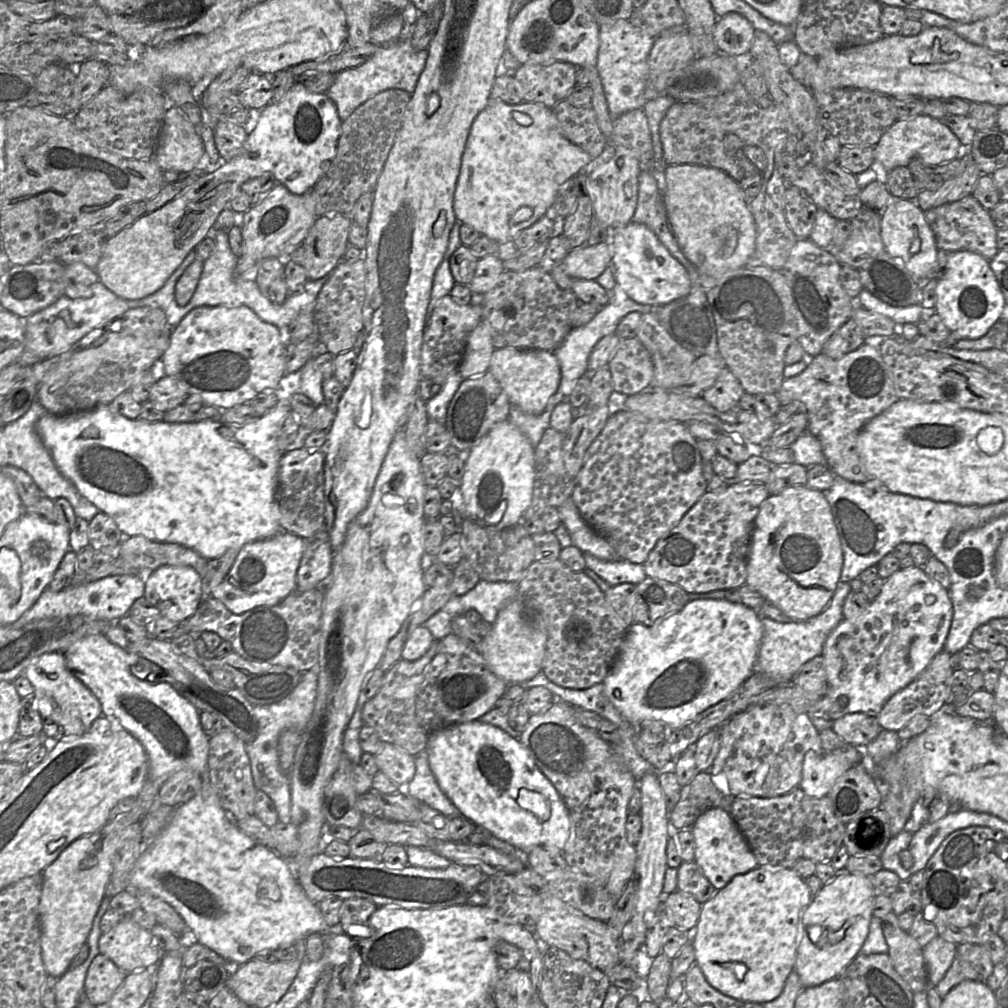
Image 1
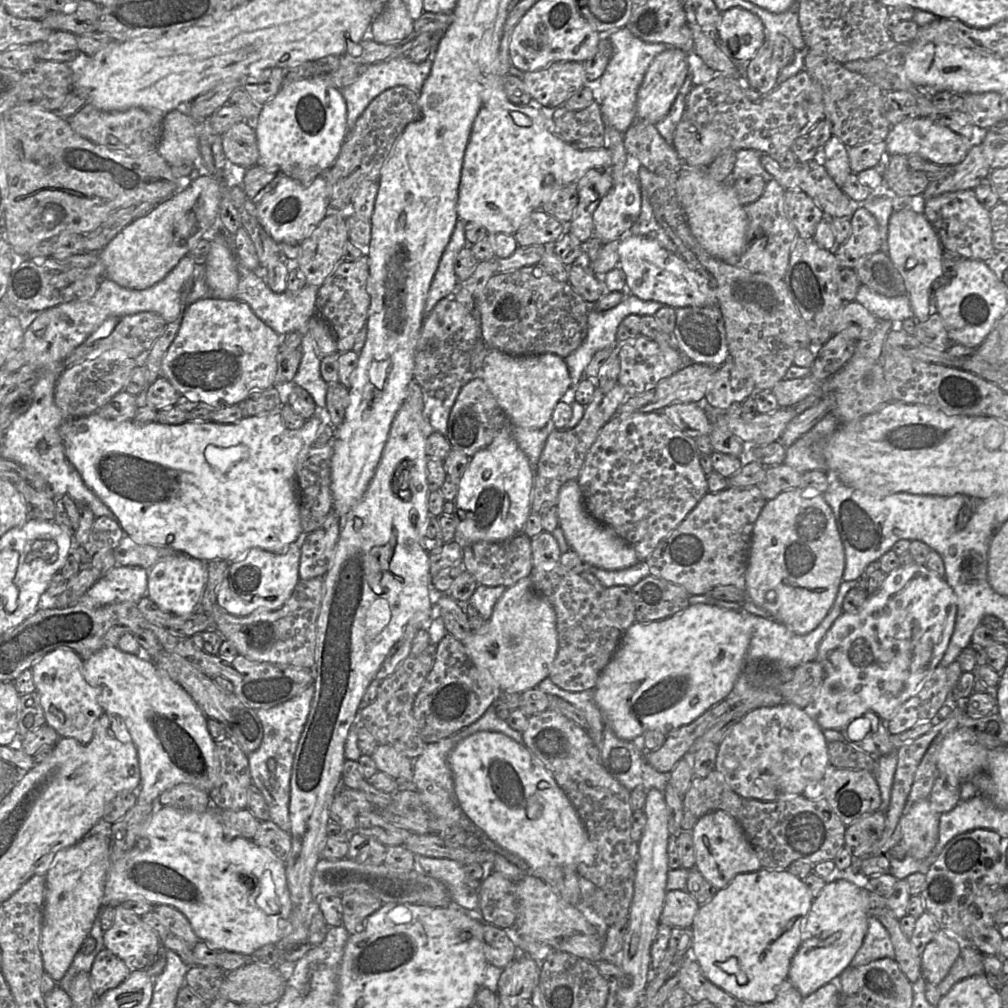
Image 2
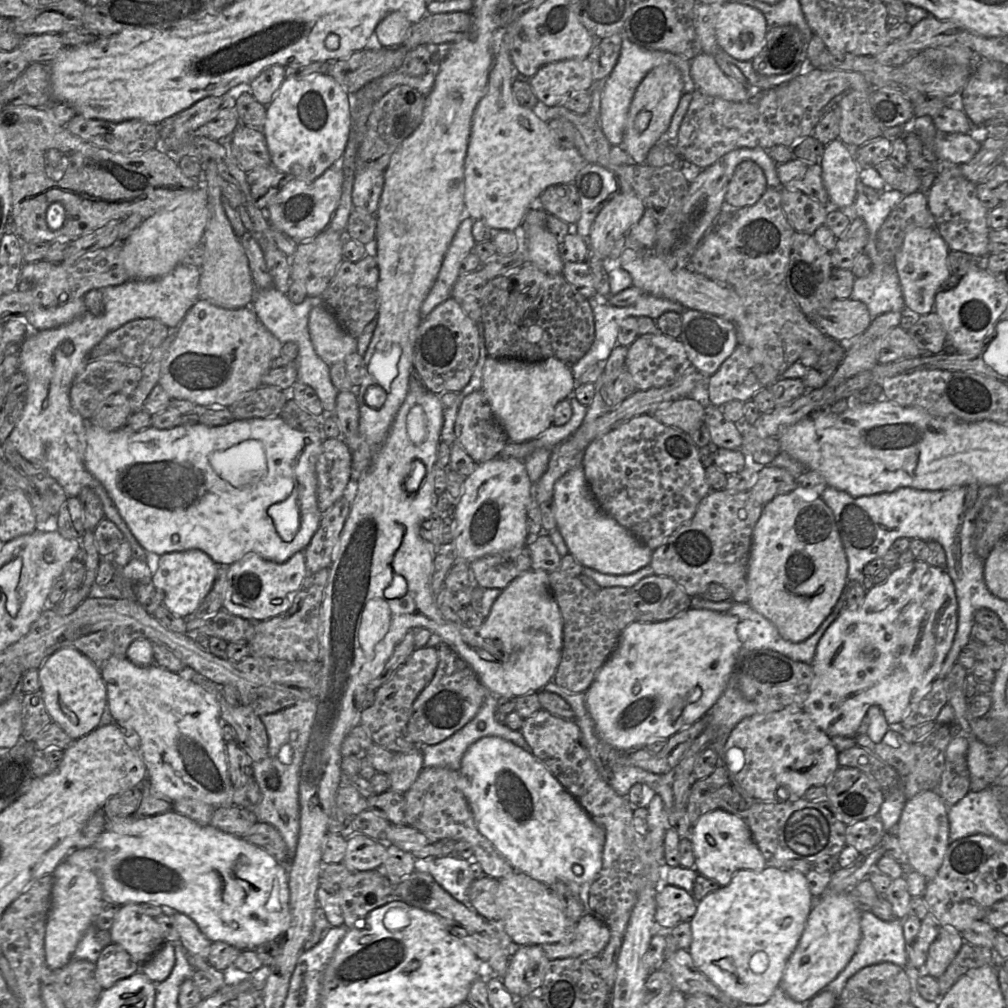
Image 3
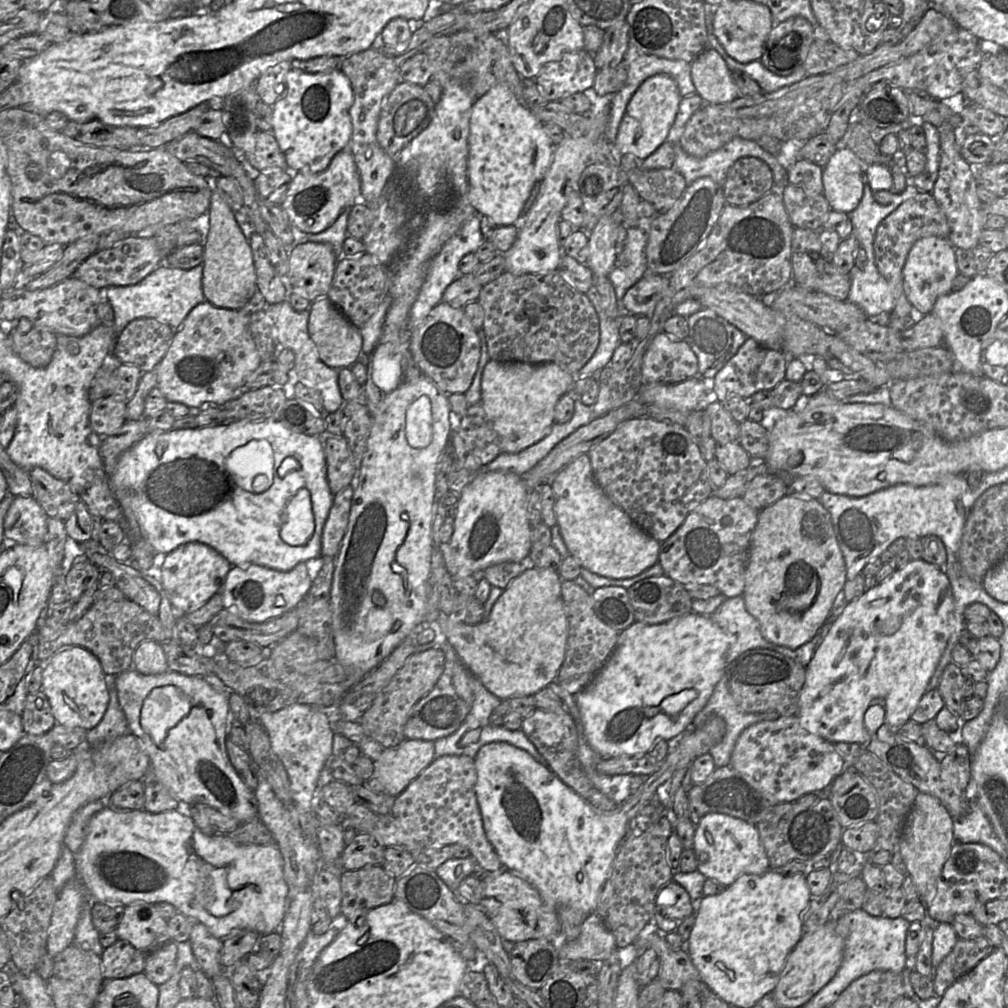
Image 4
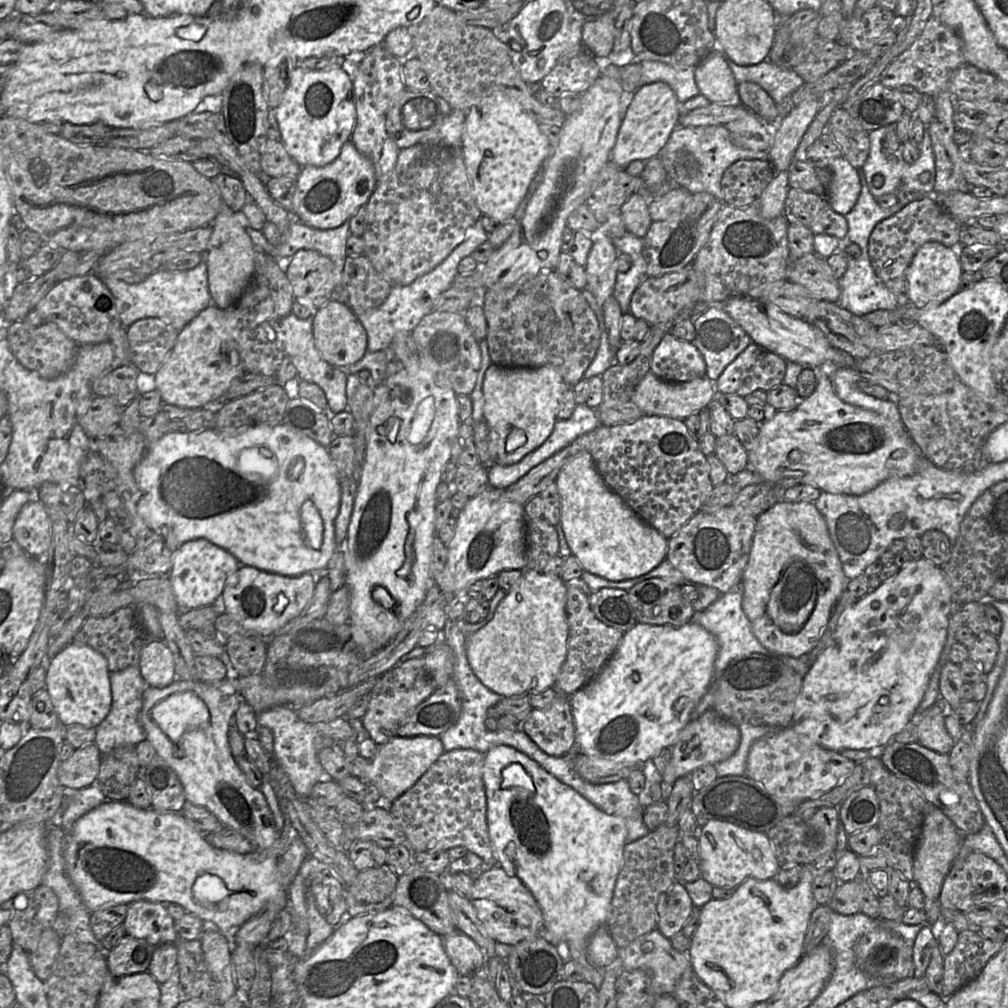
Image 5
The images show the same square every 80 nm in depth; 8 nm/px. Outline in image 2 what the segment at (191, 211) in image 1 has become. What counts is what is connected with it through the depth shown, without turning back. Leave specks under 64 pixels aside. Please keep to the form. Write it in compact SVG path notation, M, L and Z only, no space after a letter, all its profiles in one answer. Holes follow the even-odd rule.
M307 78L281 87L279 92L262 106L255 129L259 157L256 165L284 175L309 186L316 177L326 172L338 157L348 133L347 106L337 88L320 78ZM201 176L147 215L133 220L100 251L106 278L132 290L144 290L163 280L212 227L219 216L219 202L217 179Z

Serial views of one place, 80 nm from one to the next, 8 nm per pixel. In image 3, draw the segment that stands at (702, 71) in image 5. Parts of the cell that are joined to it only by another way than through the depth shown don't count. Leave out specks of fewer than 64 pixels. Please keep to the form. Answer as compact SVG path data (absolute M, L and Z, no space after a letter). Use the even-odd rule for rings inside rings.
M700 52L691 60L690 71L696 90L709 96L732 102L746 102L755 91L727 77L715 58L705 52Z

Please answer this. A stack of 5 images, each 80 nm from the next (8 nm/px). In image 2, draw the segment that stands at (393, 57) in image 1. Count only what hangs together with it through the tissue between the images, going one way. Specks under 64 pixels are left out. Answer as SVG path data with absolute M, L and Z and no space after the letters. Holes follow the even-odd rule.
M429 53L426 60L421 63L414 63L405 56L399 56L366 66L352 84L339 90L341 91L347 106L348 131L354 128L358 118L362 115L368 105L382 92L396 86L405 86L419 94L431 71L432 65L433 55Z

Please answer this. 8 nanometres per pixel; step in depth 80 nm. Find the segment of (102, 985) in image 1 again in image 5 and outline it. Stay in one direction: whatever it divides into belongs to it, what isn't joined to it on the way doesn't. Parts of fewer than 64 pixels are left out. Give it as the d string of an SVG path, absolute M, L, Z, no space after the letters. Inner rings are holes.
M125 935L109 952L106 952L108 973L115 977L148 972L157 946L142 939Z

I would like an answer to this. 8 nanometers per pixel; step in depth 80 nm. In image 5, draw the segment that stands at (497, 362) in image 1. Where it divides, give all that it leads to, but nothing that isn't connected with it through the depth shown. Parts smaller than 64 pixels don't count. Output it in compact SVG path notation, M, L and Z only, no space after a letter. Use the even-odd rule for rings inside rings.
M491 363L484 375L484 418L493 442L496 462L512 465L542 445L551 435L559 406L569 386L552 365L503 367Z

